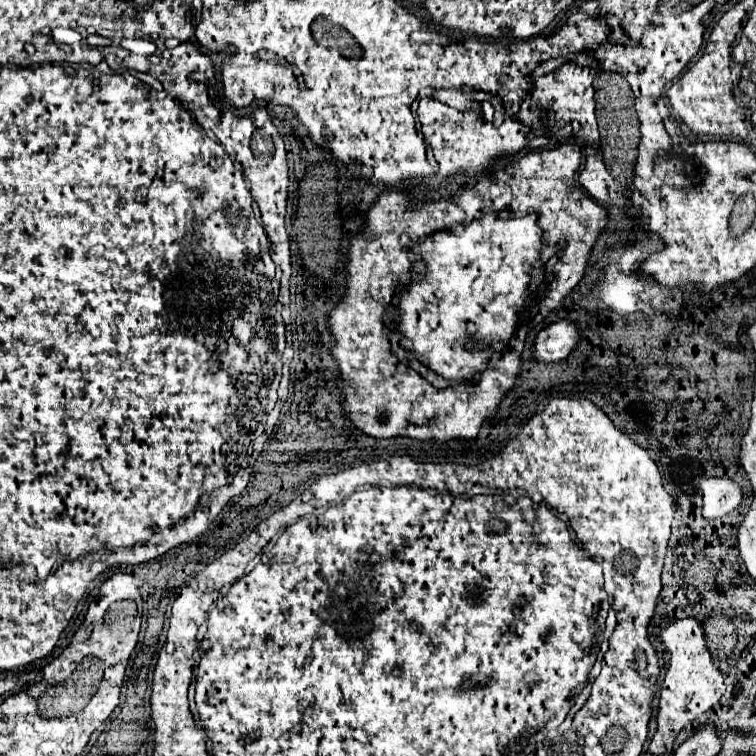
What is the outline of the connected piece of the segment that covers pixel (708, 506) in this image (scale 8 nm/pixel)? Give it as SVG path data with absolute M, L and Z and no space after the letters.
M709 477L699 485L703 493L703 517L717 519L739 507L743 495L741 487L727 477Z

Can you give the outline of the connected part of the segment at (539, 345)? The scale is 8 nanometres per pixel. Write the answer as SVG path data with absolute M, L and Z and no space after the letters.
M557 321L543 329L535 341L535 359L555 363L567 359L581 341L581 329L573 321Z

